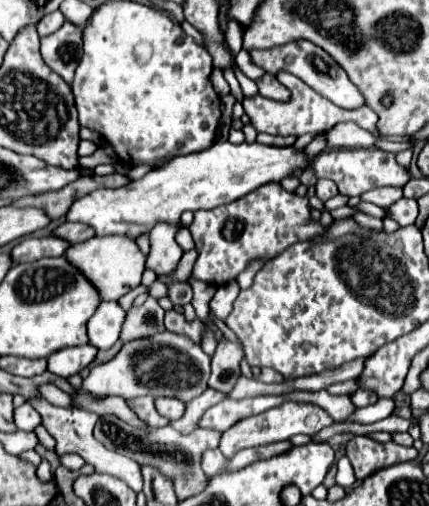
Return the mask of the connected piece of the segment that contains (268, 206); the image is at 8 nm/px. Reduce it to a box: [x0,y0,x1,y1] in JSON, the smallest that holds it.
[190,183,328,287]

